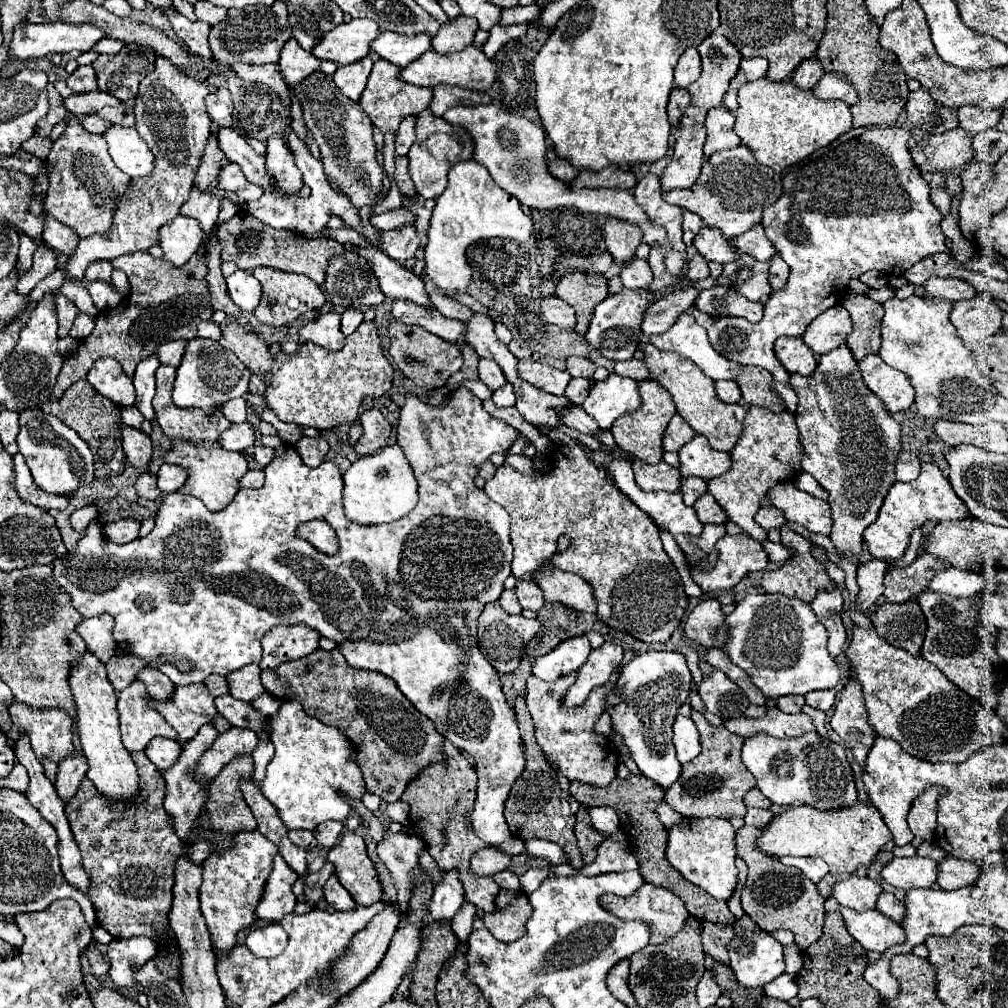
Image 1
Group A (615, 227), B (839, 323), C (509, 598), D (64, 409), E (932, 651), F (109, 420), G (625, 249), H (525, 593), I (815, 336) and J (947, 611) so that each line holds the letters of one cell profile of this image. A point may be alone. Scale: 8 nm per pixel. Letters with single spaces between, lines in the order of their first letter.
A G
B I
C
D F
E J
H

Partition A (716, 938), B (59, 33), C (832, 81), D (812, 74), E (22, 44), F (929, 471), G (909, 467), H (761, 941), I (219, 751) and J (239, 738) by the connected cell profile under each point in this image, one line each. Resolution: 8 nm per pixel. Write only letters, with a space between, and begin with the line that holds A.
A
B E
C
D
F
G
H
I J

